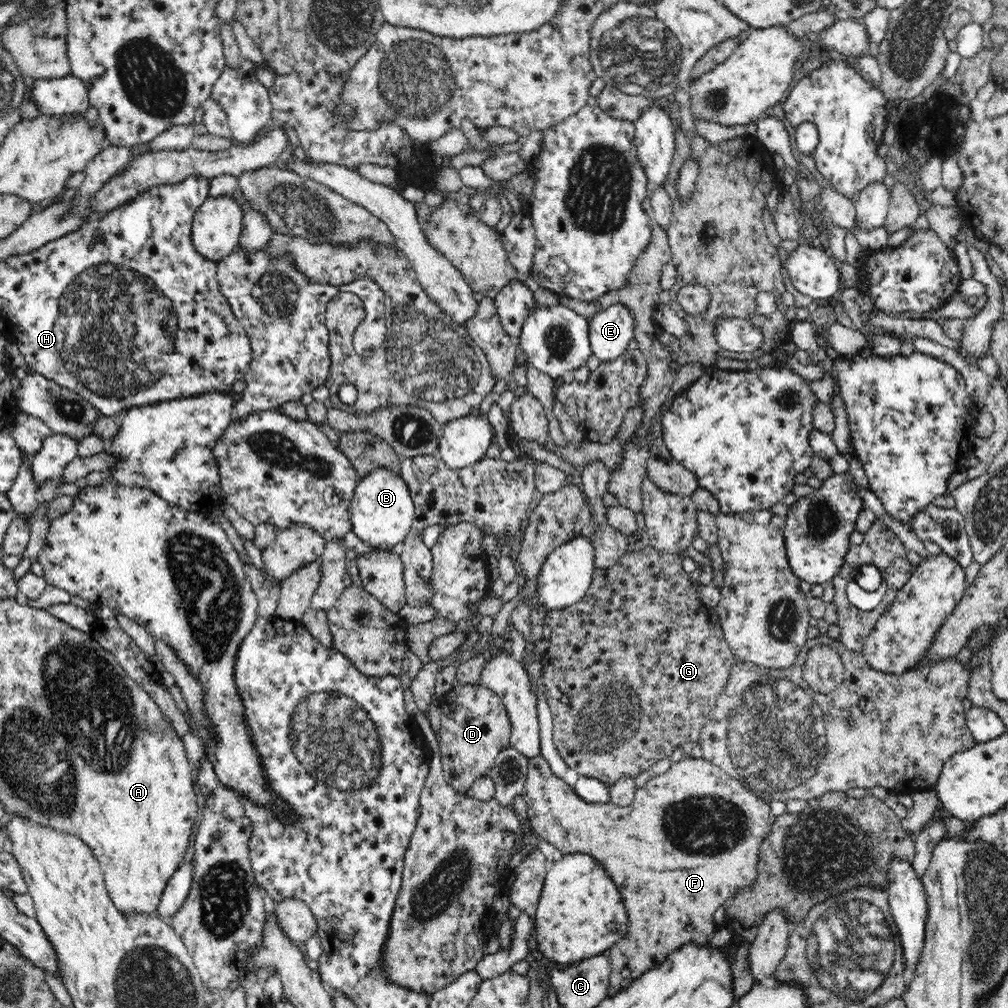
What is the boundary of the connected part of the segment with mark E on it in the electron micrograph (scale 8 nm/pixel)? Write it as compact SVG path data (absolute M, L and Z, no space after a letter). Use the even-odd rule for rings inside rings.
M622 304L597 312L589 320L591 351L600 362L617 359L635 339L635 320Z

